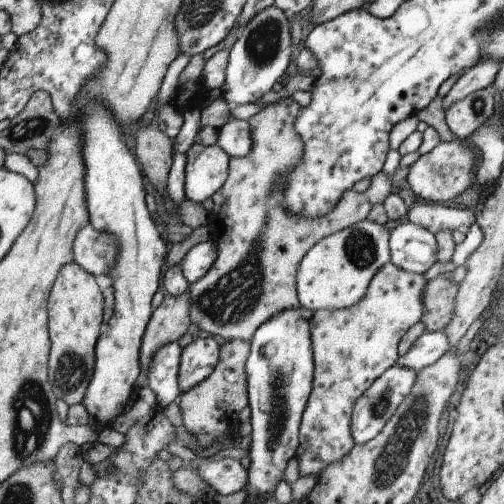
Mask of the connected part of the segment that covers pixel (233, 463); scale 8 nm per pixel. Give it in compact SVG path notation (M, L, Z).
M199 456L194 464L198 475L207 481L217 493L222 495L239 494L246 485L246 470L241 467L239 460L221 458L220 460L207 460Z

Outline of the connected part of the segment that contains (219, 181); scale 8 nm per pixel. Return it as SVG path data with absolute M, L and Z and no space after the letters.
M194 142L185 158L184 198L194 203L203 202L223 184L229 156L217 144L204 147Z

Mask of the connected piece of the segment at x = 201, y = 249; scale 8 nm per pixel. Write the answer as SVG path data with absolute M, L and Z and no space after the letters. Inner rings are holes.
M213 240L198 243L184 254L181 270L189 285L212 267L216 256L217 247Z

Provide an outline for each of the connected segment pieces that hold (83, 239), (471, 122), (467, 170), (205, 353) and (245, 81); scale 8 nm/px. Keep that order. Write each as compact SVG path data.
M87 224L73 240L73 260L95 278L107 275L114 268L118 256L118 250L107 244L106 239L105 234Z
M488 88L471 91L461 100L450 104L443 114L446 125L457 139L464 139L475 130L482 122L485 122L493 113L493 96Z
M456 140L446 143L438 142L431 150L422 154L408 167L406 181L412 194L417 198L429 200L429 202L447 203L465 190L467 186L470 186L471 180L473 180L471 161L471 150L458 144Z
M201 334L182 348L176 380L179 394L199 384L213 372L218 361L219 343L219 339Z
M274 4L257 11L241 28L241 34L228 50L225 80L220 86L221 97L228 103L253 103L268 90L275 80L287 70L291 56L289 20Z

